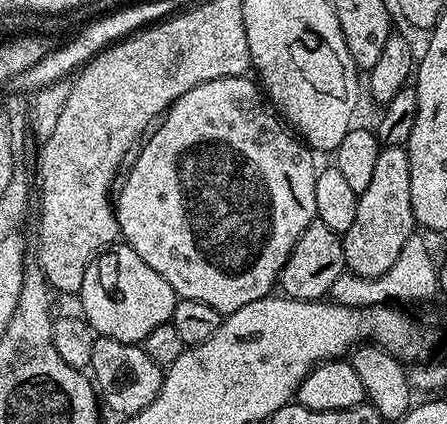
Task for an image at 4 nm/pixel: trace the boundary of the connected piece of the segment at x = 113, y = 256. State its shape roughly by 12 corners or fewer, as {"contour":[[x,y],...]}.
{"contour":[[132,247],[87,267],[94,334],[136,345],[172,322],[177,292]]}

